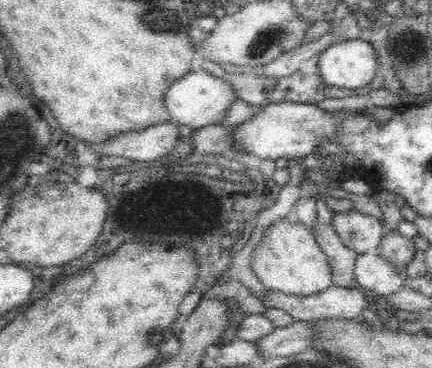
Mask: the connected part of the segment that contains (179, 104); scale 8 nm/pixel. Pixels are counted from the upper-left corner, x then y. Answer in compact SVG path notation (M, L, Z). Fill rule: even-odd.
M202 70L197 73L189 72L170 85L163 95L164 106L171 115L171 121L186 125L194 130L216 124L230 110L231 104L239 100L232 85L216 79Z

